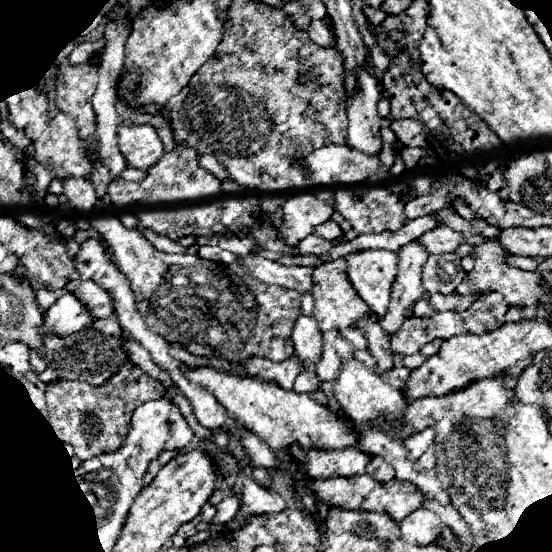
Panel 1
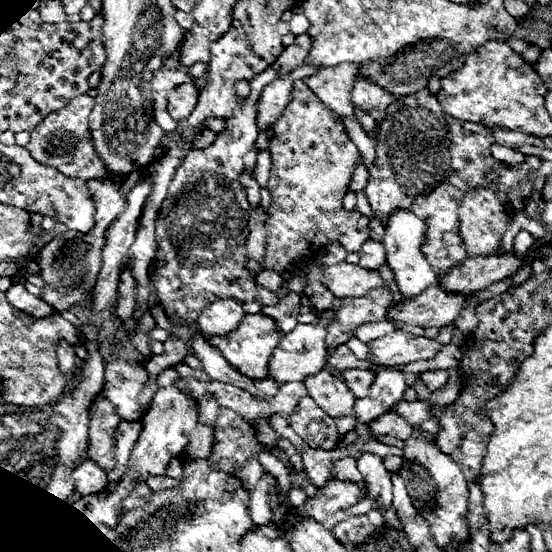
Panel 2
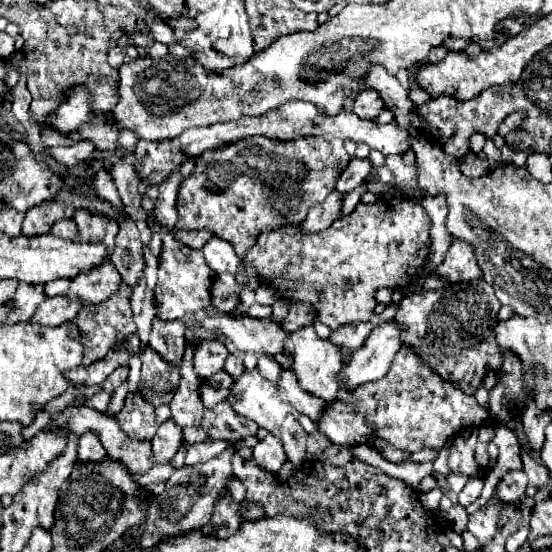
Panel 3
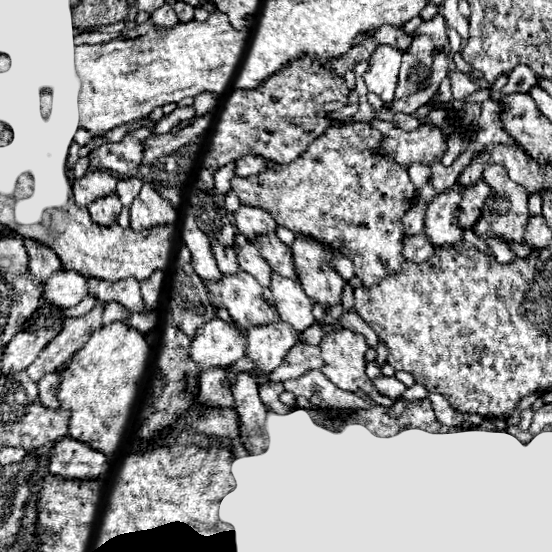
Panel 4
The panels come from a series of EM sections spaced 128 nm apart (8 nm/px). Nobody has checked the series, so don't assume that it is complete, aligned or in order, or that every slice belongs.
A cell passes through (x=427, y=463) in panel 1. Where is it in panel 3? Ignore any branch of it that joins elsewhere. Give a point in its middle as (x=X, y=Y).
(x=28, y=298)

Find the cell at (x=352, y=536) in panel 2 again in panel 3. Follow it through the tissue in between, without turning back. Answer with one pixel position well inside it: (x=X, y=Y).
(x=91, y=451)

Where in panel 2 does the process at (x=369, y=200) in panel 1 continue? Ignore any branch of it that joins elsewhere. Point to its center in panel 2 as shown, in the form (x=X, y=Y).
(x=354, y=311)

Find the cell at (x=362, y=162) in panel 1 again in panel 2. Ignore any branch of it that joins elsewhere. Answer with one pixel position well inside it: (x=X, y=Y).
(x=402, y=237)

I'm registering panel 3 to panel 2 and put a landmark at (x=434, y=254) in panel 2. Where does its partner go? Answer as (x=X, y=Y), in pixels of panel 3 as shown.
(x=370, y=398)

